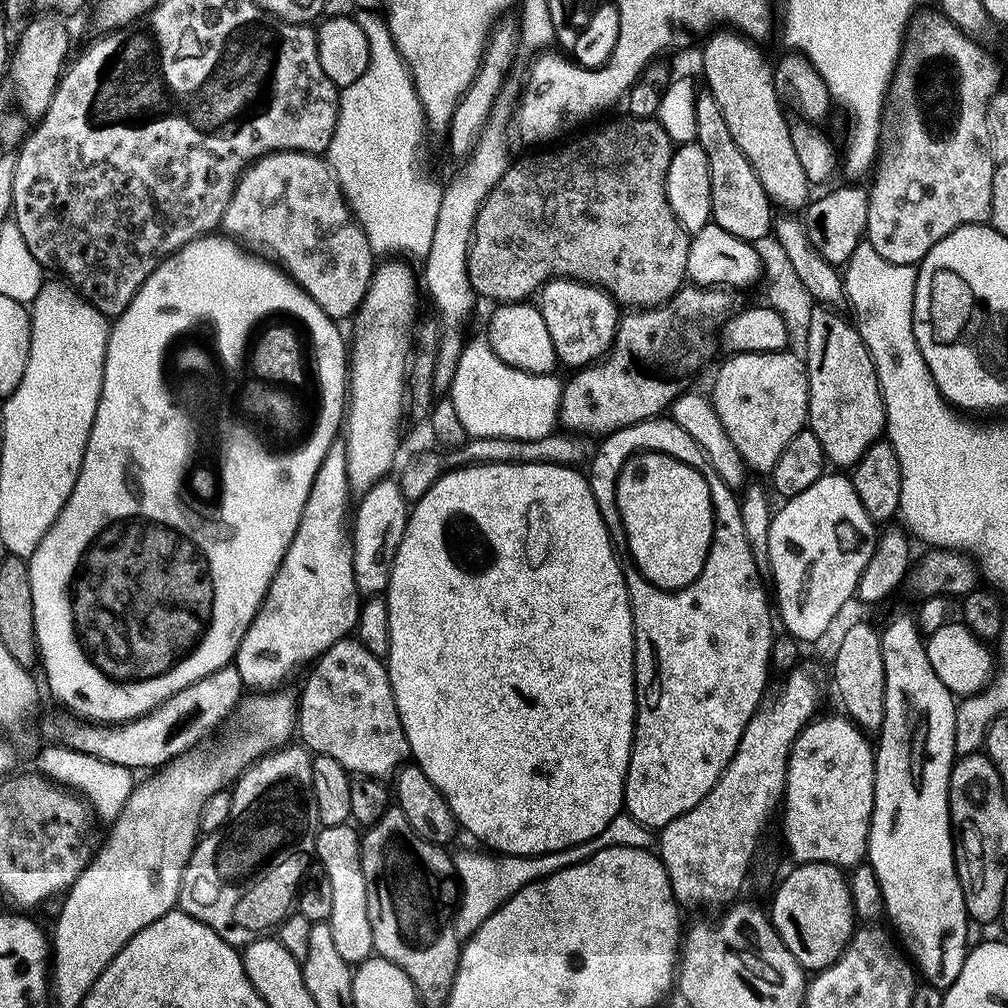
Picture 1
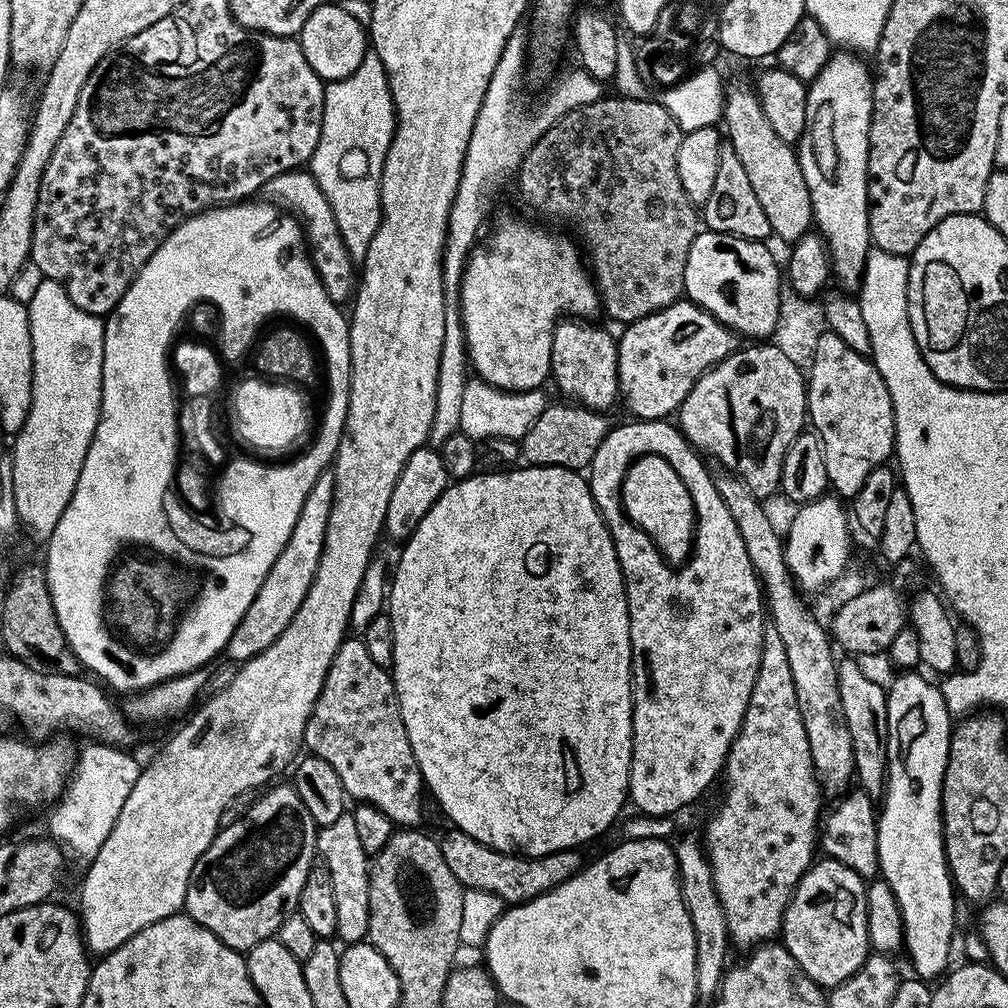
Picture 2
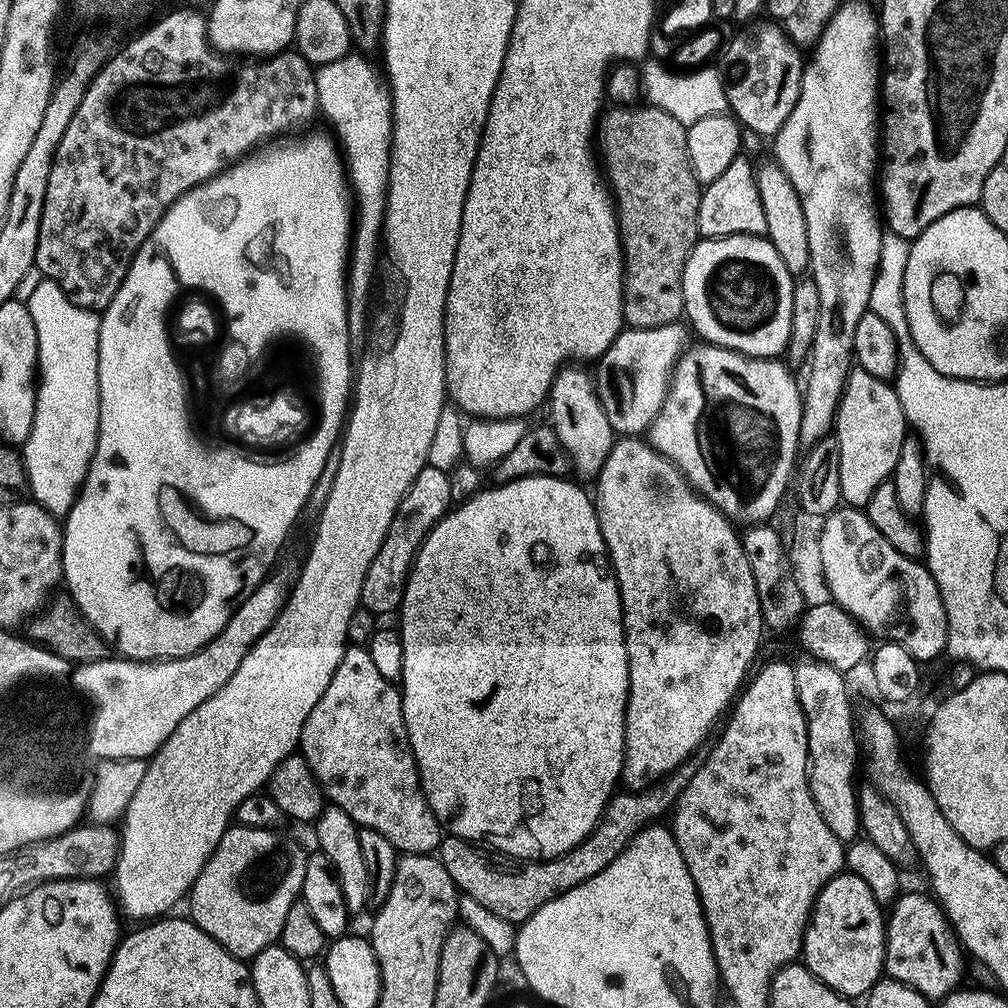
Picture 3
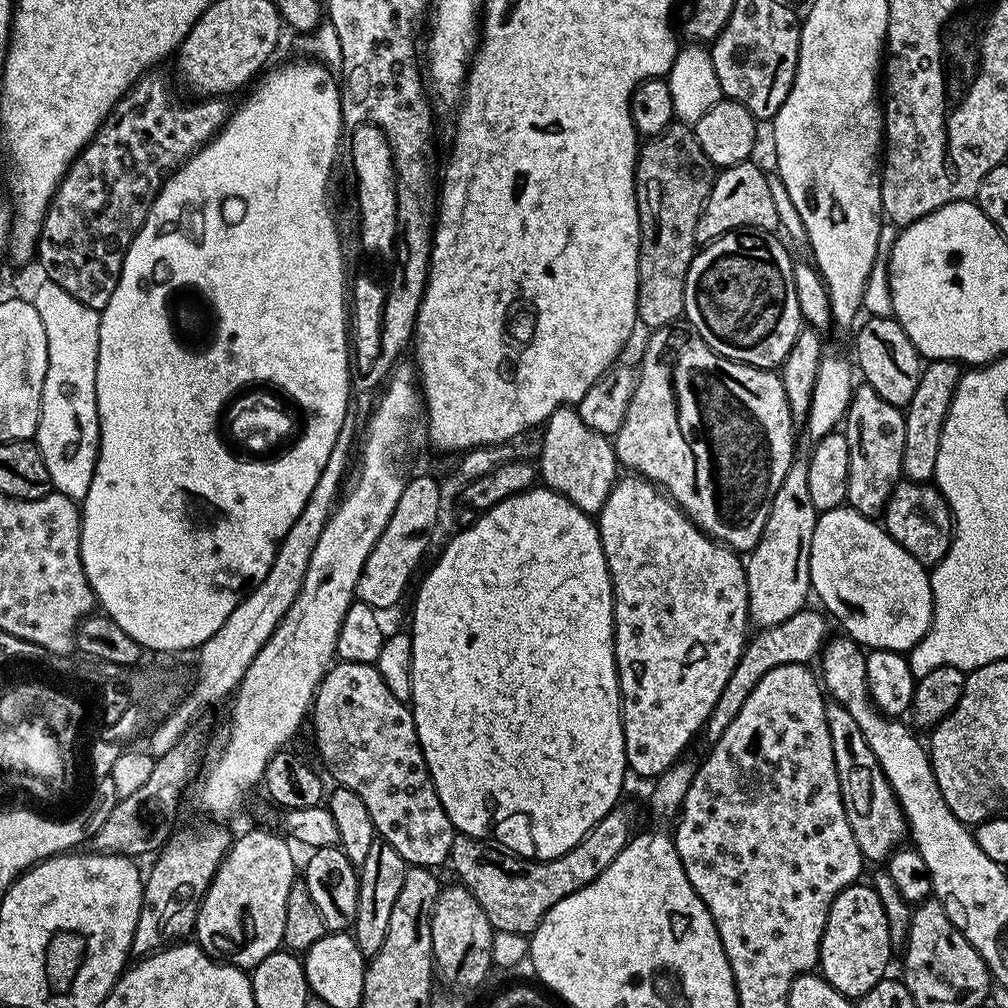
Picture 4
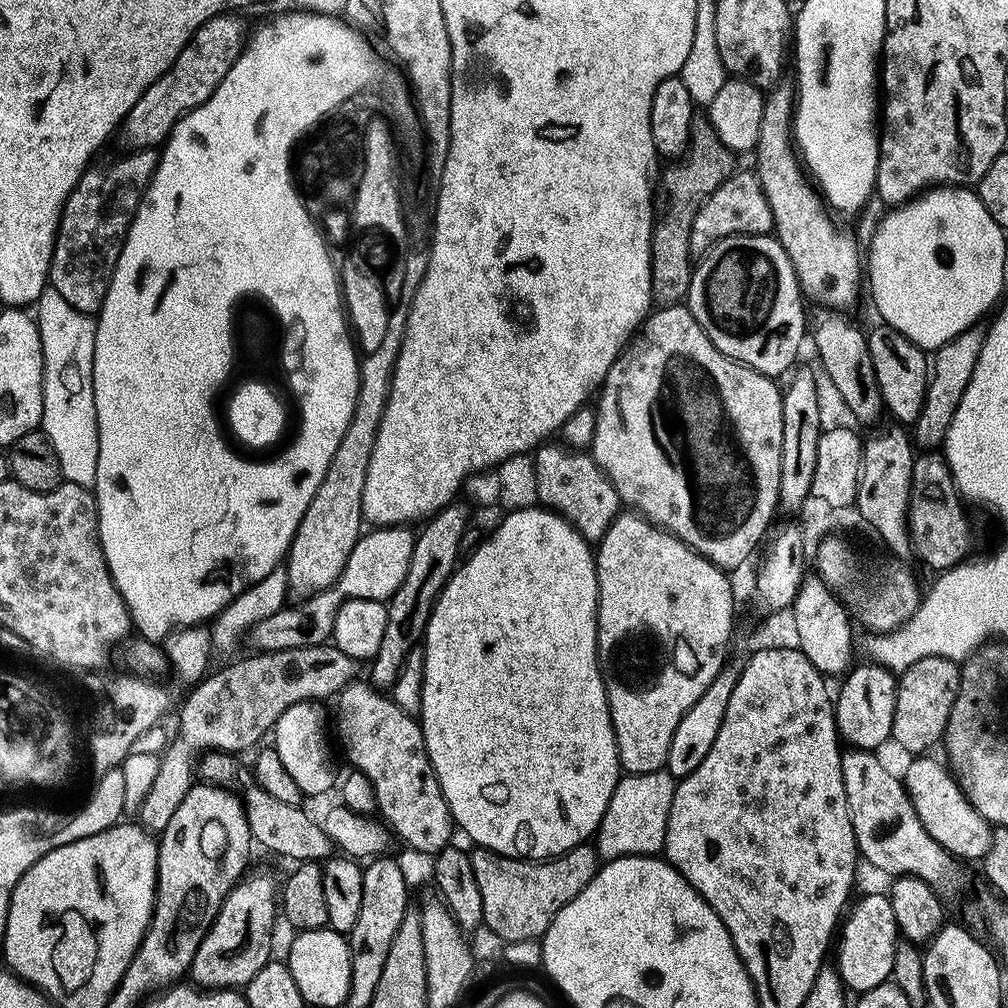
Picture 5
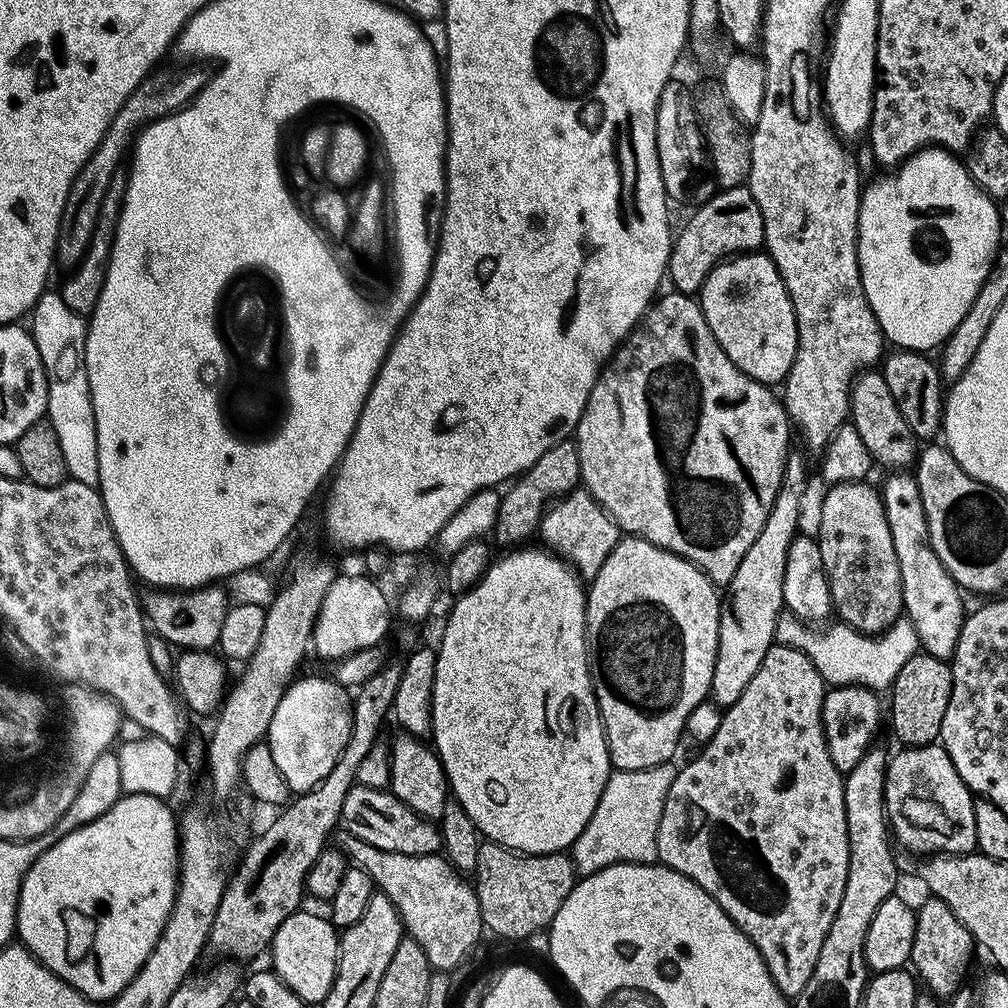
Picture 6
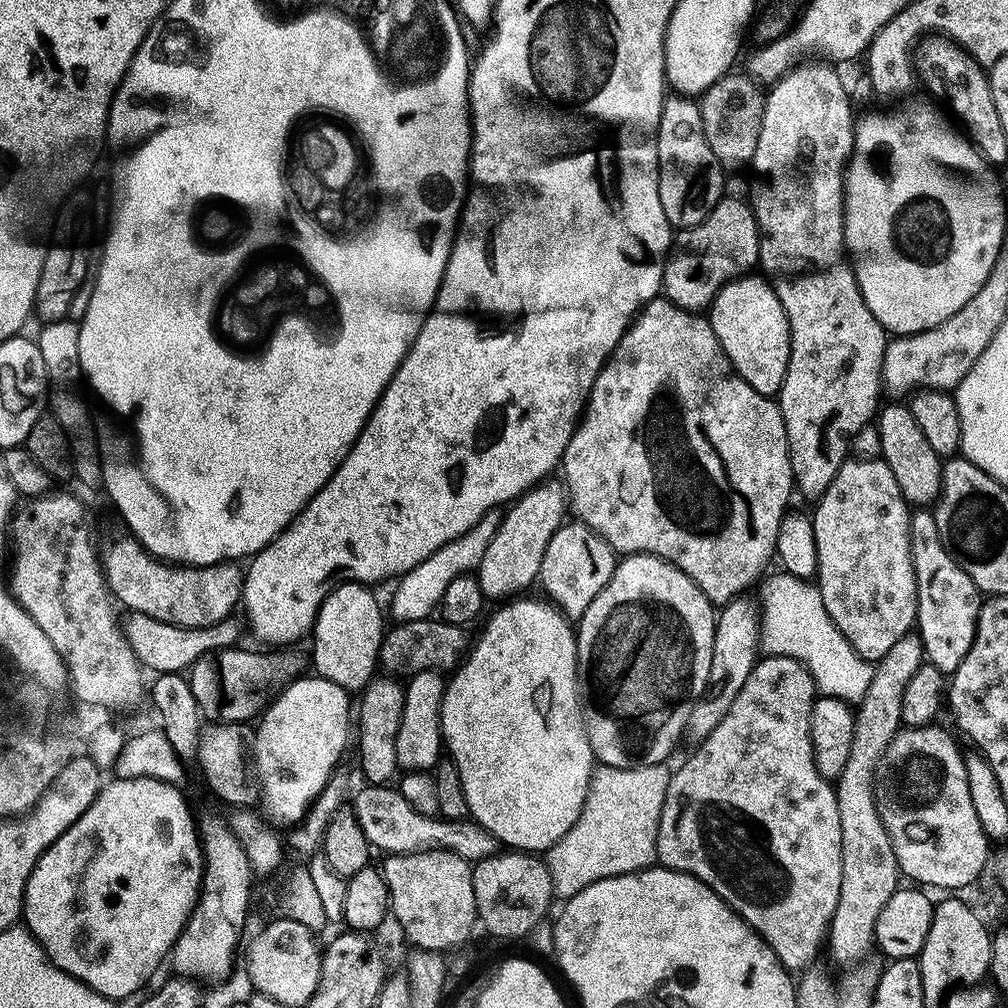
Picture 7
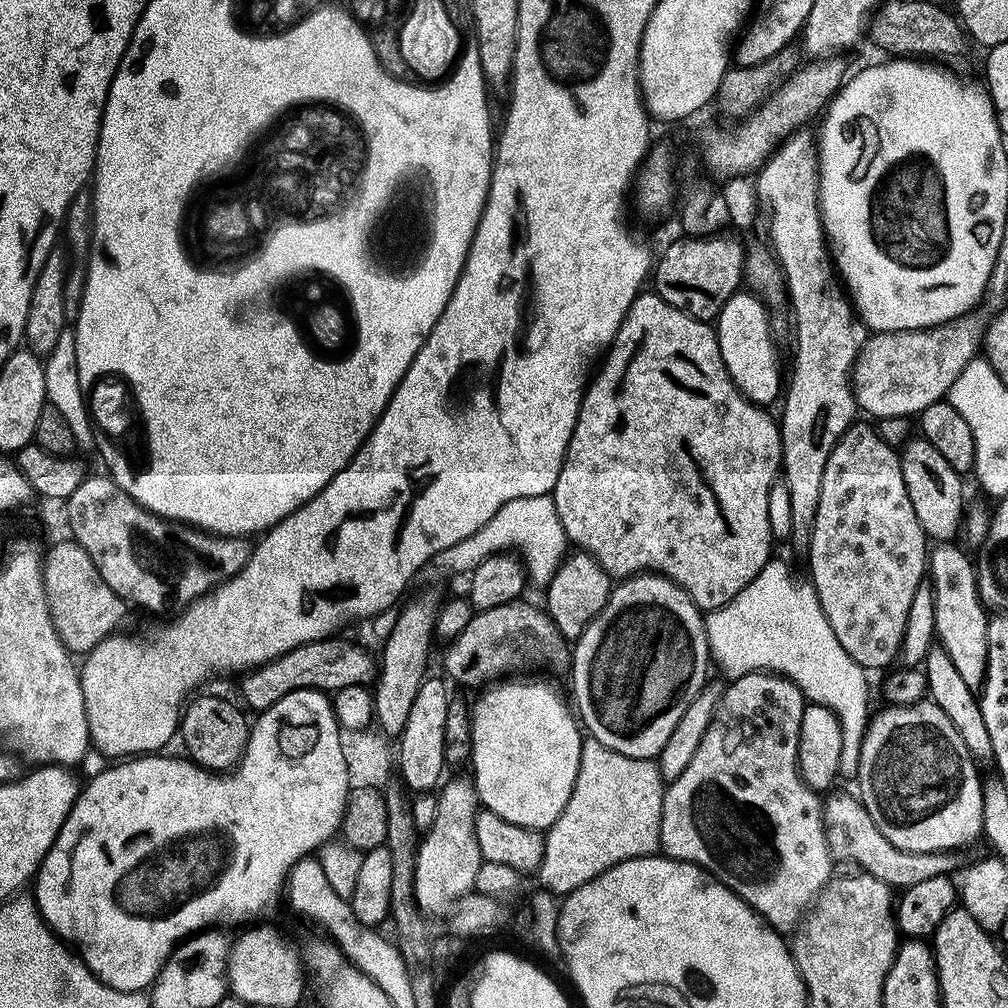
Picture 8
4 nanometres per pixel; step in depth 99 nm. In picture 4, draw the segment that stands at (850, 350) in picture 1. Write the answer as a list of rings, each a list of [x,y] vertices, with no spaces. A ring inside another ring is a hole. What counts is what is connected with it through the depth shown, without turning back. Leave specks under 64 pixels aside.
[[[867,382],[853,391],[842,431],[850,446],[850,474],[848,475],[847,507],[863,516],[879,517],[901,479],[902,454],[905,446],[905,413],[882,398]]]

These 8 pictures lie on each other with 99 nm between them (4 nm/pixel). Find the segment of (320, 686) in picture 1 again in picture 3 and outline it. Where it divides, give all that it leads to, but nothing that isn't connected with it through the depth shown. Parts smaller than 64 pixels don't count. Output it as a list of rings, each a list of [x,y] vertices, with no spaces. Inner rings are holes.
[[[345,647],[326,690],[322,690],[322,698],[314,702],[314,710],[310,710],[302,726],[298,748],[323,788],[325,797],[348,812],[360,828],[384,834],[400,854],[426,856],[439,849],[442,825],[424,793],[420,767],[412,753],[402,714],[399,687],[378,674],[378,666],[374,666],[367,647]]]

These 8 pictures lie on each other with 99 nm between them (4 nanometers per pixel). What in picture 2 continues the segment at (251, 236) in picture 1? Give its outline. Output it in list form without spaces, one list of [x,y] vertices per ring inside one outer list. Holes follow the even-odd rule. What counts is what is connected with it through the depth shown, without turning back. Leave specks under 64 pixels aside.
[[[293,170],[278,174],[266,185],[267,192],[269,201],[280,206],[285,204],[290,211],[297,212],[292,214],[298,217],[306,233],[310,255],[315,263],[316,273],[324,284],[326,294],[330,294],[330,298],[337,302],[344,302],[347,296],[349,299],[358,284],[358,268],[351,254],[346,250],[346,242],[342,240],[338,222],[334,218],[334,210],[330,208],[330,202],[326,200],[326,195],[319,189],[318,182],[312,177],[310,171]]]

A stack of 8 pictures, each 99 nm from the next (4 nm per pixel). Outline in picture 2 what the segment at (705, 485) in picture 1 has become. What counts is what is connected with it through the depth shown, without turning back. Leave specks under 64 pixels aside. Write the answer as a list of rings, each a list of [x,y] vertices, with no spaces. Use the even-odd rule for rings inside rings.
[[[644,450],[636,456],[638,458],[626,470],[622,486],[622,510],[629,523],[641,531],[641,536],[656,544],[653,552],[661,552],[664,544],[676,544],[691,537],[700,516],[700,508],[694,506],[694,492],[668,456],[654,450]]]

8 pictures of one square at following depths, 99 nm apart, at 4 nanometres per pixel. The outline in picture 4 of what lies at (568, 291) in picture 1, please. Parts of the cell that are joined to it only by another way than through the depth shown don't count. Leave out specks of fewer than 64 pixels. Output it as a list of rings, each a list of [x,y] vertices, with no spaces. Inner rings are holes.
[[[572,406],[554,410],[542,431],[544,441],[538,459],[538,476],[543,487],[562,494],[574,502],[578,510],[599,514],[618,479],[618,461],[613,441],[586,426],[577,409]]]

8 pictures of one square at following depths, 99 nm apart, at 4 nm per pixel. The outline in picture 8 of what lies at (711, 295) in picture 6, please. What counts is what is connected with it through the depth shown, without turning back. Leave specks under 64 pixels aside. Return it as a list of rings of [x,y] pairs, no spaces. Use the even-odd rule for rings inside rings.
[[[748,290],[736,292],[722,306],[719,316],[714,321],[718,346],[722,354],[722,362],[726,362],[726,370],[734,382],[734,386],[744,395],[751,404],[761,406],[772,406],[772,404],[781,399],[782,396],[782,378],[780,382],[780,356],[776,353],[776,340],[772,337],[772,324],[768,321],[770,309],[759,296]]]

